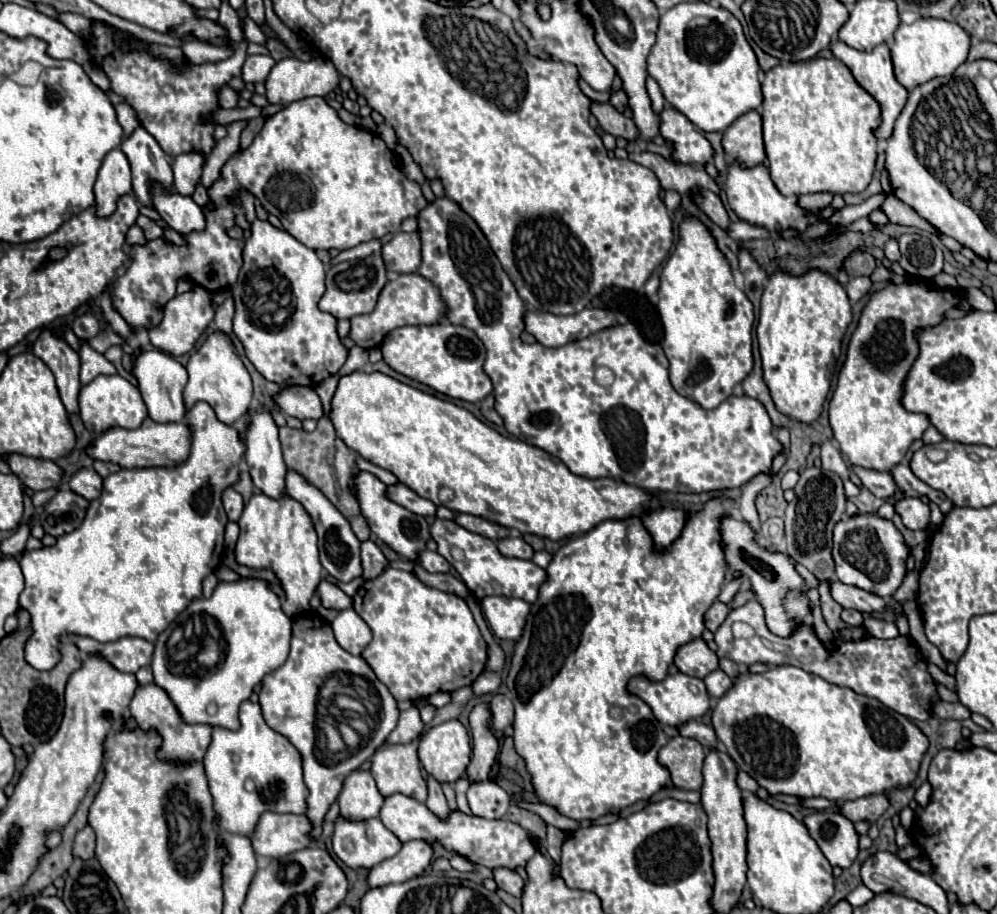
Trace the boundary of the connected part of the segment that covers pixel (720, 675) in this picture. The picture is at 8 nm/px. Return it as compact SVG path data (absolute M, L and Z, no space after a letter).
M717 668L705 678L705 686L707 686L707 692L711 698L721 698L733 686L733 680L723 670Z

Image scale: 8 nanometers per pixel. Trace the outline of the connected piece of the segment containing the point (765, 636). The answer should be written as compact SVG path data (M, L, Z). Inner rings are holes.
M749 600L747 604L733 608L725 622L717 628L715 632L715 642L717 642L717 656L719 658L731 658L737 664L755 664L763 662L769 666L781 666L781 664L793 664L799 666L811 674L821 676L823 680L837 684L837 686L847 686L855 690L857 694L869 696L885 704L887 708L911 718L911 720L929 720L933 716L933 704L937 704L941 698L937 694L937 684L927 672L927 660L923 660L923 654L917 644L911 642L911 636L897 636L897 638L875 638L867 630L861 640L837 640L837 648L829 650L823 646L823 642L817 638L815 630L811 624L801 622L793 630L789 638L779 638L773 632L769 632L765 618L763 618L763 606L757 600ZM735 622L745 622L753 628L751 638L735 638L731 626ZM763 640L777 642L783 646L789 646L787 652L775 652L769 650Z

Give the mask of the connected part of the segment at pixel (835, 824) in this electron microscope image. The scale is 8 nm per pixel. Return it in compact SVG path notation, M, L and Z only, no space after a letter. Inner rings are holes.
M823 810L809 814L803 824L833 866L849 868L853 864L859 852L859 836L851 820L839 816L839 812Z

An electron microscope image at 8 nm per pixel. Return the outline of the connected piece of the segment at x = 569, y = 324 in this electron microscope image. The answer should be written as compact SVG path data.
M585 308L579 314L571 316L555 316L549 312L531 312L527 310L525 330L537 338L539 344L557 348L567 342L583 340L589 334L595 334L613 324L613 312L599 308Z

